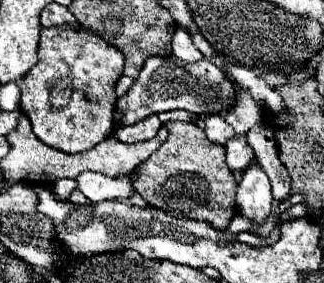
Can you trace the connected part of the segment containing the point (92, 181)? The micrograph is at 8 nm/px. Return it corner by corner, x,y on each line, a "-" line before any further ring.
81,172
77,176
77,188
89,198
89,202
101,202
101,200
117,200
117,198
129,198
133,192
131,186
131,174
121,178
109,178
99,172

